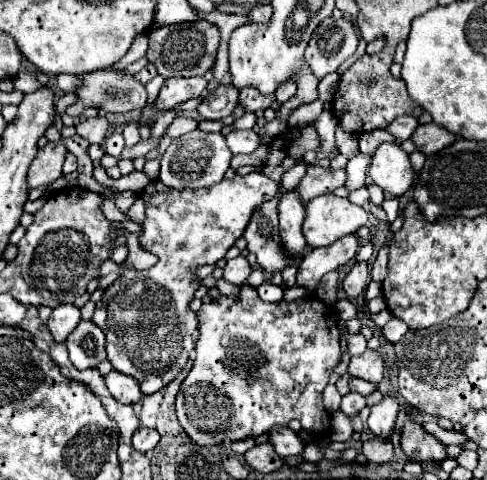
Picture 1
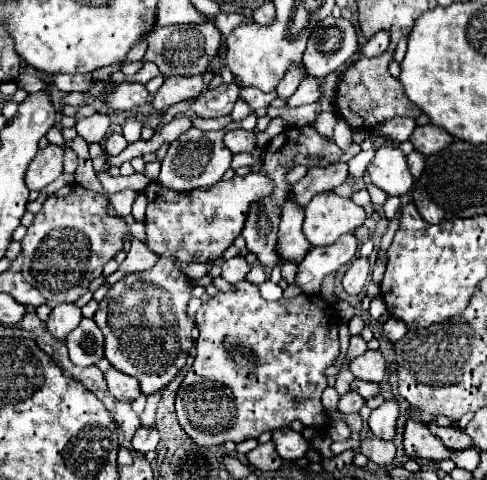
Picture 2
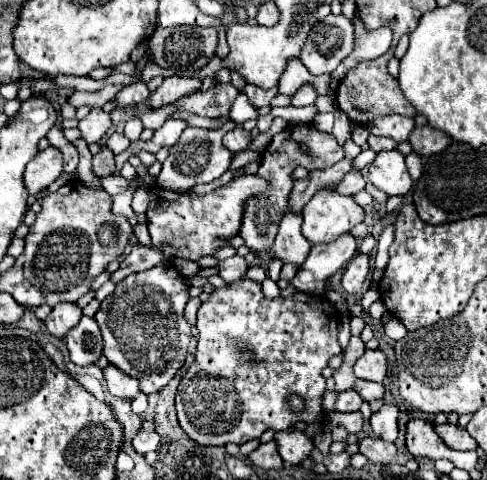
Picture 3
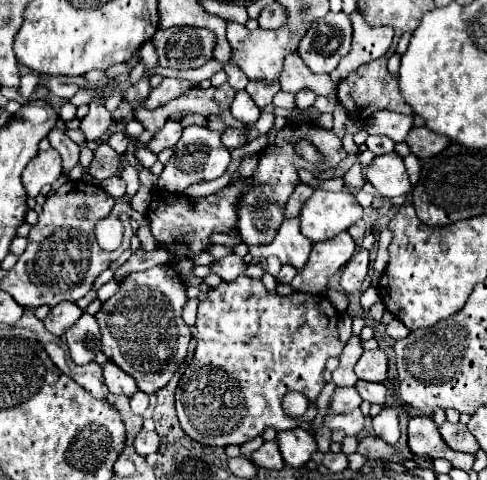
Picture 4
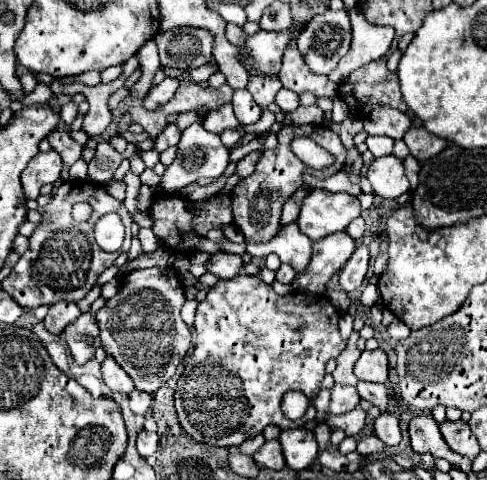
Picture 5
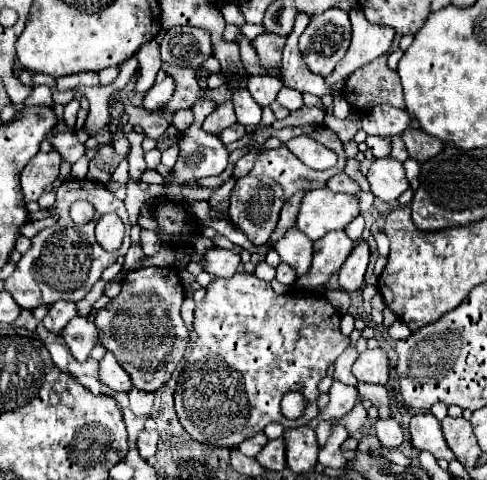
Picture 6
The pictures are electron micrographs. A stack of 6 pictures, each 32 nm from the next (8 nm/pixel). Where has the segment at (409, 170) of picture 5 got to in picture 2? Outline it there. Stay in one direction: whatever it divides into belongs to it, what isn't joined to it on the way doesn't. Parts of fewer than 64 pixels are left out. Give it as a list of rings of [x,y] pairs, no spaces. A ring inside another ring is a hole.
[[[412,152],[412,154],[408,154],[408,168],[410,168],[410,174],[414,176],[414,178],[418,178],[420,174],[422,174],[422,168],[424,168],[424,156],[420,154],[420,152]]]

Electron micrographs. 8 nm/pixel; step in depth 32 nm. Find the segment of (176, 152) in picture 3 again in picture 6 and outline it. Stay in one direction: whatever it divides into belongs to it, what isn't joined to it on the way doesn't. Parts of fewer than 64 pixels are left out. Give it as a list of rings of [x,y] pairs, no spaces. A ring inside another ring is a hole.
[[[192,122],[192,126],[184,130],[178,146],[180,146],[180,158],[178,158],[176,166],[172,168],[172,176],[168,178],[170,184],[174,184],[174,182],[184,184],[184,180],[192,180],[192,178],[218,176],[228,166],[228,150],[224,148],[224,144],[220,142],[218,136],[202,130],[202,122]]]

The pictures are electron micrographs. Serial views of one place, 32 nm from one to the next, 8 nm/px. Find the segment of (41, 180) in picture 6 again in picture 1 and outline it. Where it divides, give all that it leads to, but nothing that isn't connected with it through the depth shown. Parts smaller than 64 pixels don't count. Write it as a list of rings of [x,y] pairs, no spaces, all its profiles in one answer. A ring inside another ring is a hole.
[[[48,142],[44,148],[40,148],[28,170],[28,188],[40,188],[60,178],[66,152],[68,150],[62,142]]]

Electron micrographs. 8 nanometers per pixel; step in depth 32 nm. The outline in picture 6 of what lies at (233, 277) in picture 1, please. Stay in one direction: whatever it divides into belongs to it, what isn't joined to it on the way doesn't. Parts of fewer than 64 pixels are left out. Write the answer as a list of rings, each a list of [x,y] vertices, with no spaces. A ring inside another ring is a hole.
[[[214,246],[214,248],[208,248],[208,250],[202,252],[202,262],[200,264],[212,276],[228,278],[240,268],[240,256],[232,250],[224,250],[224,248]]]

